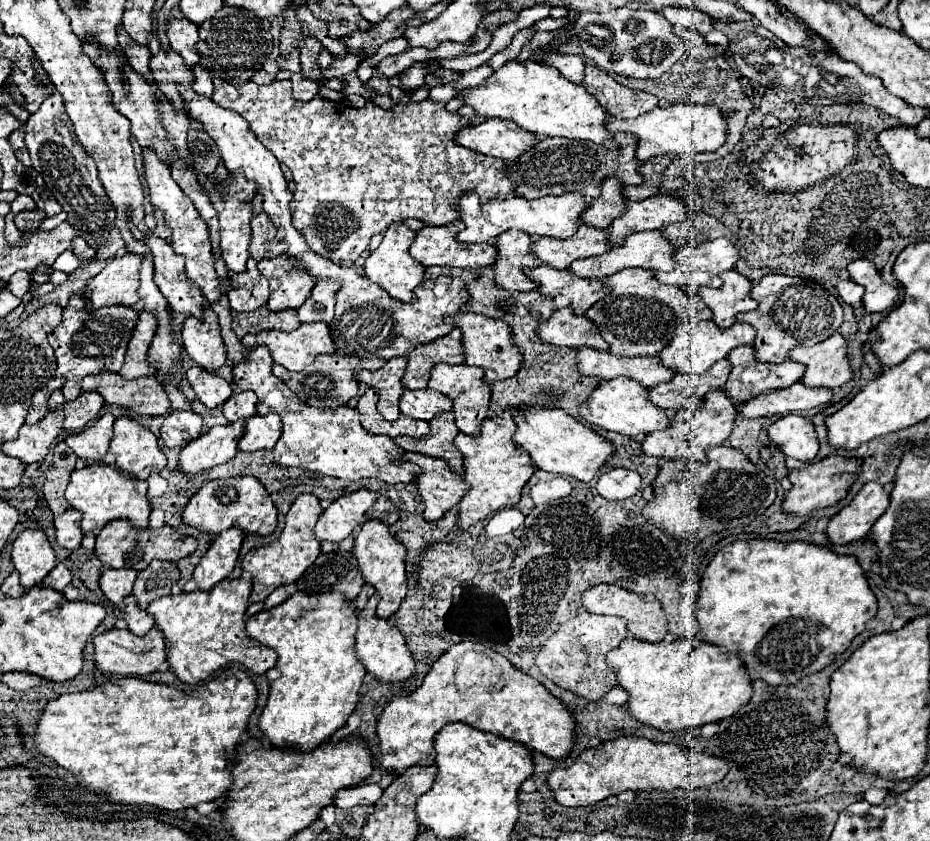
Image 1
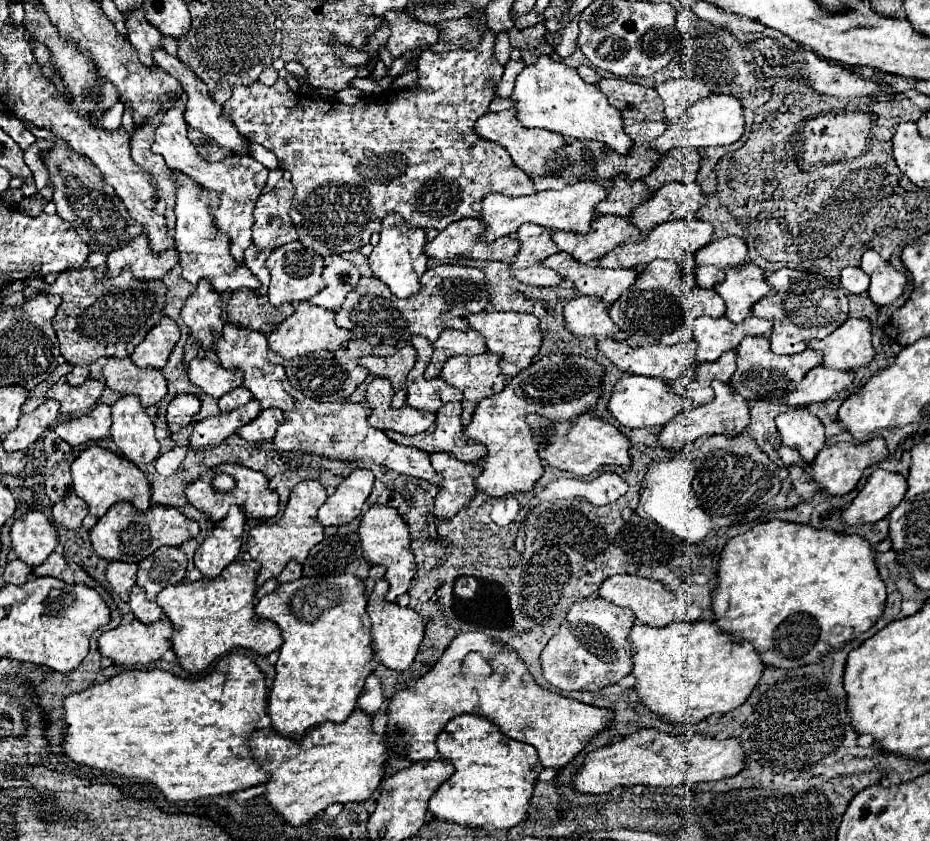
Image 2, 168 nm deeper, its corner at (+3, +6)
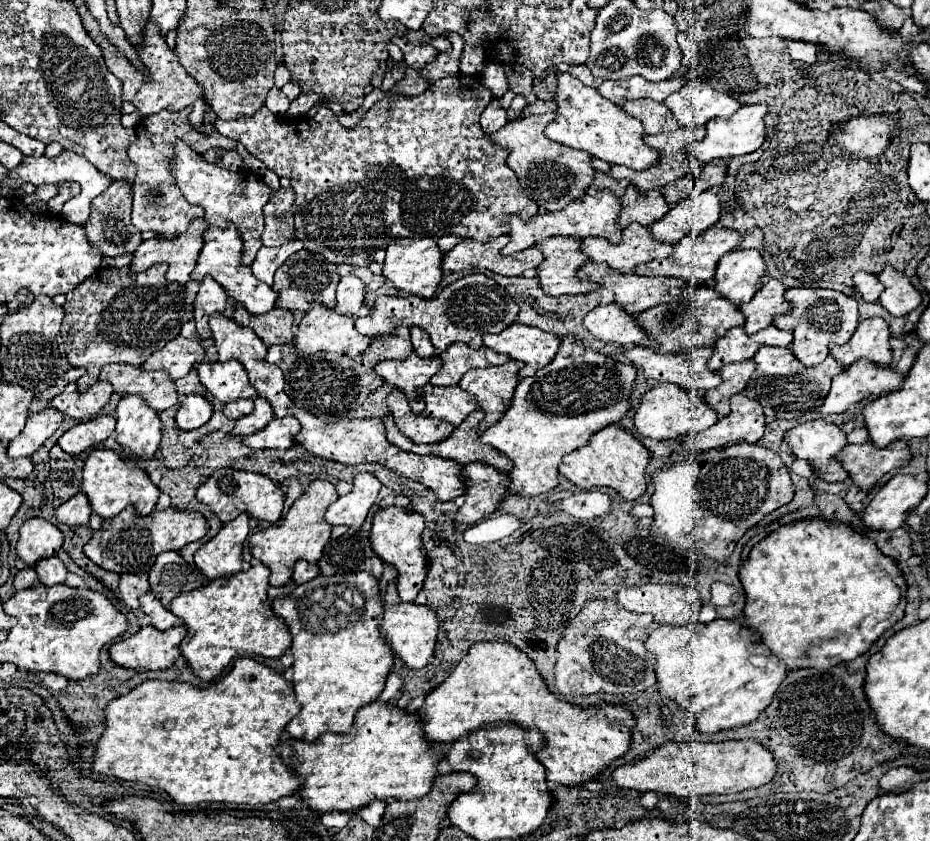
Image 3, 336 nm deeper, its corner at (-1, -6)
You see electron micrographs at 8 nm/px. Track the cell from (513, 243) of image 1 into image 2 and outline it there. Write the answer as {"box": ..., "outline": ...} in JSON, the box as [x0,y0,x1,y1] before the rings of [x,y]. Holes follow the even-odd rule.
{"box":[511,224,563,286],"outline":[[[523,224],[513,234],[521,242],[521,250],[511,264],[511,274],[519,282],[531,286],[557,286],[563,282],[563,276],[557,276],[553,270],[541,264],[541,260],[559,252],[551,234],[553,230],[541,228],[537,224]]]}

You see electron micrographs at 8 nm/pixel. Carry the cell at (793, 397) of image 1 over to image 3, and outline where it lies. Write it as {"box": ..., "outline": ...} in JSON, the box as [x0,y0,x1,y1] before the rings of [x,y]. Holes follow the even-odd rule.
{"box":[817,360,903,416],"outline":[[[859,360],[833,378],[831,390],[817,412],[823,416],[839,414],[871,394],[879,396],[885,392],[893,392],[901,388],[901,384],[903,376],[895,370],[877,368],[875,364],[869,364],[869,360]]]}

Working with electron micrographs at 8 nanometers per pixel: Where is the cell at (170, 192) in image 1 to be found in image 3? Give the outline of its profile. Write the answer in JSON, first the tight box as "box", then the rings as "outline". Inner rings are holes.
{"box":[191,222,277,314],"outline":[[[227,222],[227,228],[207,226],[207,230],[203,232],[203,250],[199,252],[199,262],[191,274],[191,280],[201,282],[205,276],[211,276],[225,288],[225,292],[231,298],[241,302],[251,314],[265,314],[273,308],[273,300],[277,300],[277,294],[273,296],[271,286],[259,282],[253,276],[251,268],[241,264],[241,252],[243,252],[243,240],[233,224]]]}

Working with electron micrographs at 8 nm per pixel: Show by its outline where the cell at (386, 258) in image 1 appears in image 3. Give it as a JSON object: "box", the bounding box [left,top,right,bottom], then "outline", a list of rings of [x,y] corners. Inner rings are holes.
{"box":[383,240,443,298],"outline":[[[395,240],[387,246],[387,258],[383,262],[383,276],[401,292],[421,298],[431,298],[441,282],[441,258],[443,252],[437,248],[437,240]]]}

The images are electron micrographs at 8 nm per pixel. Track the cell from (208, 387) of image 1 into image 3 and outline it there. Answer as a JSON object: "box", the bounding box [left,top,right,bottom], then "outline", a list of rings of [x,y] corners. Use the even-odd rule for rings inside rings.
{"box":[197,362,255,404],"outline":[[[215,362],[197,366],[201,384],[221,402],[227,404],[239,398],[253,398],[255,390],[247,380],[245,368],[235,362]]]}

